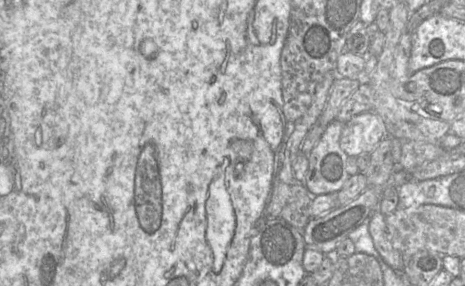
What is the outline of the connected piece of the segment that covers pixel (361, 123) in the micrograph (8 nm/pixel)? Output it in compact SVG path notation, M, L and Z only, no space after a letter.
M367 111L344 124L339 144L349 157L357 157L361 153L371 153L386 134L382 118L374 111Z

